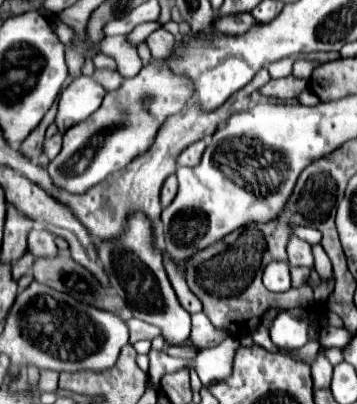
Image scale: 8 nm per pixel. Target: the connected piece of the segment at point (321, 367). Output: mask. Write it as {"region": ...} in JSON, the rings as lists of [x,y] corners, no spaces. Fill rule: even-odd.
{"region":[[[320,346],[318,360],[314,362],[314,386],[316,388],[328,388],[332,380],[332,364],[328,362],[328,358],[324,358],[324,350],[326,348]]]}

